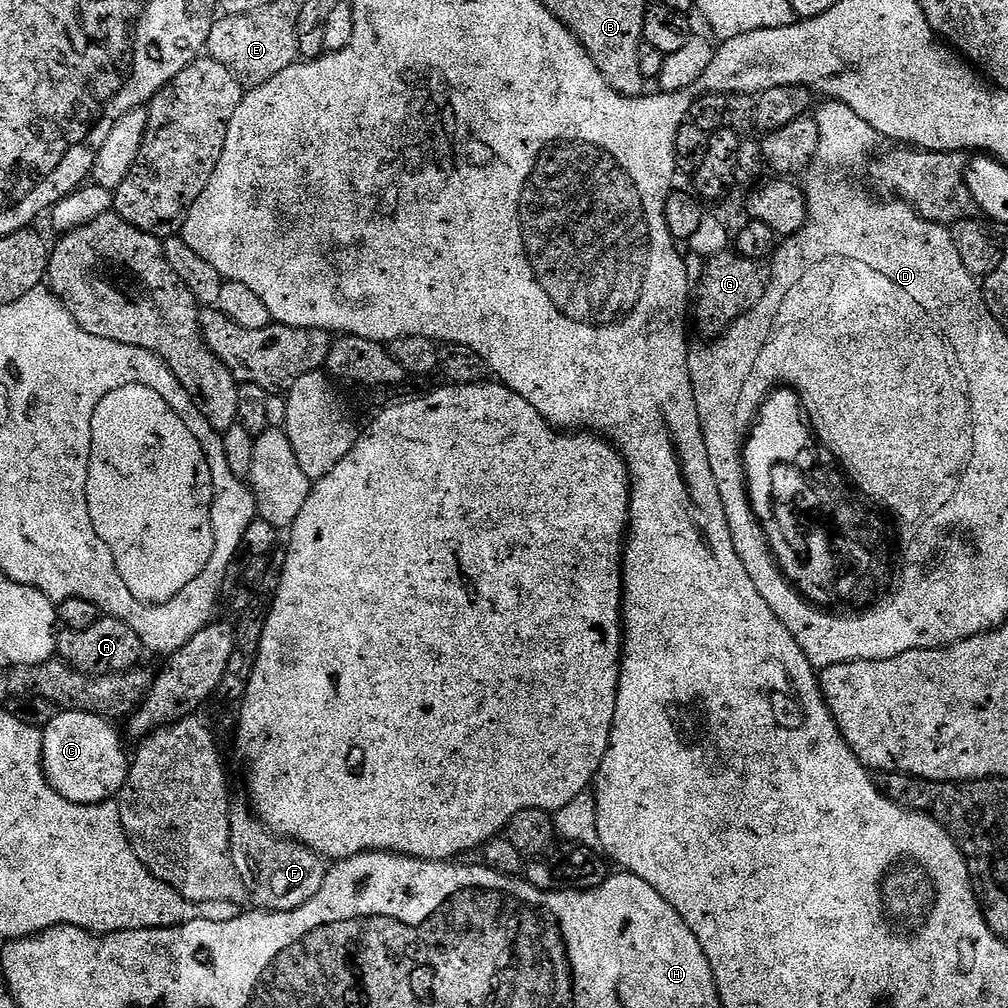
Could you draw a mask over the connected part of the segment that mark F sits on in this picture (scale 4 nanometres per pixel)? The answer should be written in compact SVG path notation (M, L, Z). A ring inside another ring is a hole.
M233 803L230 807L230 846L234 866L238 874L242 874L242 882L248 891L248 900L256 903L253 905L257 909L265 912L289 912L310 902L310 898L322 890L326 871L322 857L303 844L265 830L259 816L247 803Z

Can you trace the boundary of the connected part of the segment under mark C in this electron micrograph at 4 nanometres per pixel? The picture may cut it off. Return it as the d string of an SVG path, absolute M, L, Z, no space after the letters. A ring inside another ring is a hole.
M57 711L57 714L42 731L44 733L44 776L48 785L62 798L75 804L101 804L119 797L124 783L128 781L130 752L124 749L120 736L116 733L117 725L104 719L103 716L85 712Z

